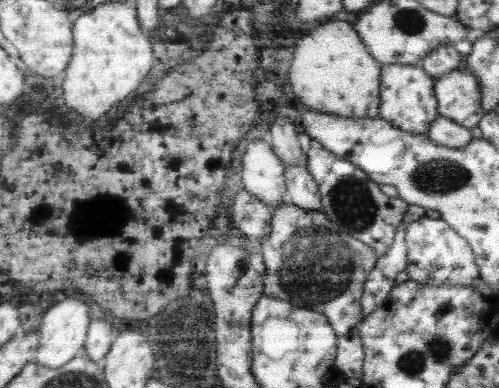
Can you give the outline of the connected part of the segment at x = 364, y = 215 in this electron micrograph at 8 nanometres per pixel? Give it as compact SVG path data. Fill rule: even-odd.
M311 140L305 165L318 186L322 211L338 224L340 230L370 245L377 258L381 258L392 244L409 204L400 197L386 196L364 170L329 152L318 140Z

